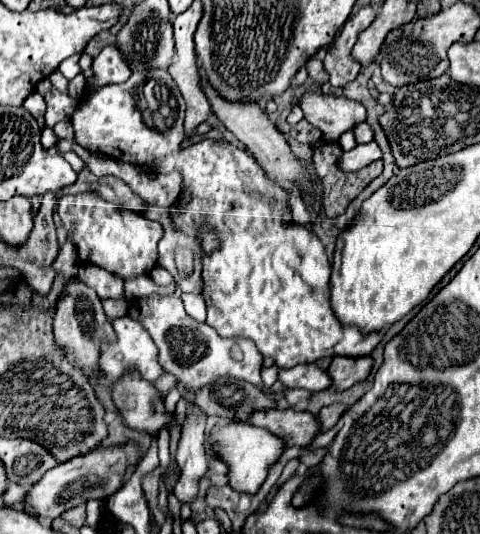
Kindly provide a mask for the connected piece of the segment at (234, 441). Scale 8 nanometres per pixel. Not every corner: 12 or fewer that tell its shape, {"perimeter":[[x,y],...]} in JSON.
{"perimeter":[[232,421],[208,437],[228,483],[256,493],[284,443]]}

